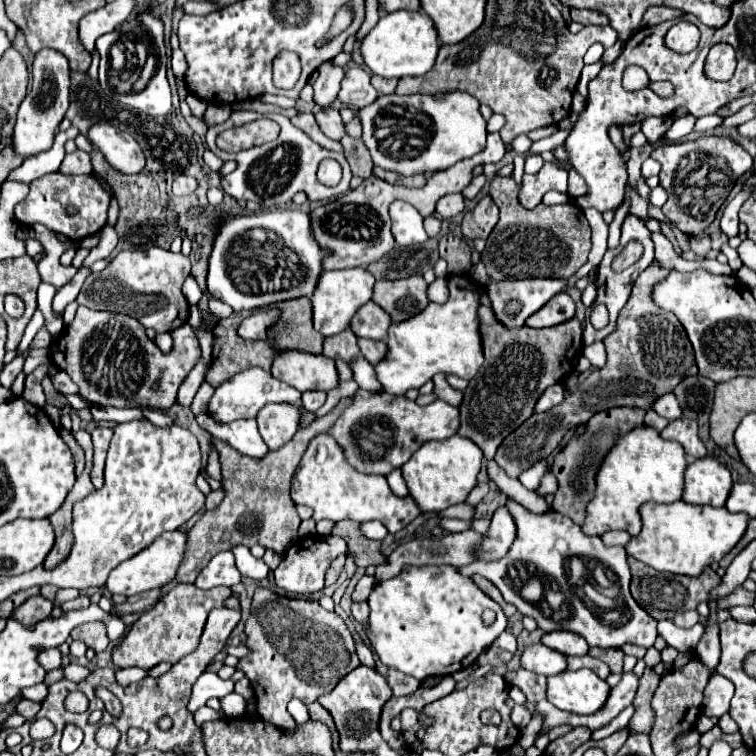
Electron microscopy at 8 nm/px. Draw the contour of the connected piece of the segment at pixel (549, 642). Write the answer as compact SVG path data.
M553 630L541 636L541 642L557 652L563 652L565 656L583 656L589 650L589 644L575 632L567 630Z

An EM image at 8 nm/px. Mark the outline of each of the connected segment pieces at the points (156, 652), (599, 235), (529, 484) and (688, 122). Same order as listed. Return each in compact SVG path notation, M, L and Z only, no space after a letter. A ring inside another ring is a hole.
M177 584L173 590L169 590L155 606L145 610L139 620L131 626L127 636L113 648L113 662L119 668L145 668L151 670L153 666L161 662L175 664L189 652L193 652L199 646L199 638L207 620L207 614L215 606L223 606L225 598L231 596L231 590L225 586L199 590L193 584Z
M589 208L589 210L585 210L585 218L589 220L591 230L593 230L593 246L591 246L591 254L589 254L587 264L577 272L577 274L581 274L581 278L585 274L589 274L589 270L599 264L599 260L603 258L605 248L607 248L607 224L605 224L603 216L595 208Z
M547 460L545 462L537 462L533 468L529 468L527 472L523 472L523 476L519 478L519 482L527 488L527 490L537 490L539 482L541 482L541 476L545 474L547 470Z
M687 114L687 116L683 116L683 118L677 118L677 120L673 122L673 126L667 130L665 138L669 138L669 140L681 140L681 138L685 138L687 134L693 132L695 120L697 120L697 118L693 118L691 114Z

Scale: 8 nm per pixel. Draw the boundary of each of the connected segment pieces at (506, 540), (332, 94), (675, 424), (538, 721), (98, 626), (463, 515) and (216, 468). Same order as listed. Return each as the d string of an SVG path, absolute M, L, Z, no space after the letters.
M499 506L493 512L489 538L483 540L483 546L479 550L479 560L497 560L505 556L505 550L509 550L509 544L515 540L515 524L509 516L509 510L505 506Z
M325 62L319 68L319 78L313 84L315 90L313 100L319 108L329 108L335 102L337 92L341 88L341 80L343 80L343 68L333 68L331 62Z
M677 418L677 420L669 422L667 428L661 432L661 436L667 440L679 442L685 450L685 456L689 456L691 460L705 456L705 446L697 436L697 422L693 422L689 418Z
M533 715L529 724L521 730L518 743L525 750L534 745L535 740L542 729L542 721L543 718L541 715Z
M103 622L81 624L81 626L77 626L77 628L71 630L71 638L85 642L85 644L87 644L89 648L93 648L95 652L103 652L103 650L109 646L107 628L105 628Z
M461 502L461 504L455 504L455 506L449 506L447 510L439 512L441 518L459 518L459 520L471 520L473 518L473 506Z
M211 450L211 452L209 452L205 472L207 472L211 478L221 480L221 474L219 474L219 472L221 472L221 466L219 466L219 456L217 456L217 452L215 452L215 450Z

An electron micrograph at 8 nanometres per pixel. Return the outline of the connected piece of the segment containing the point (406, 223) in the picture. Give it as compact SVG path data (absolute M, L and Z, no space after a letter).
M403 202L401 208L391 208L391 220L393 220L393 236L399 246L409 244L423 244L429 236L423 228L423 216L407 202Z

